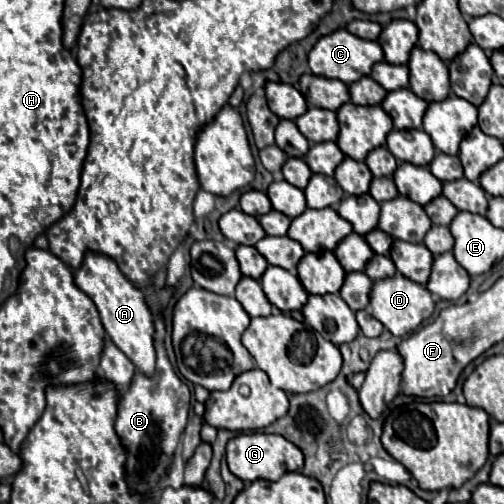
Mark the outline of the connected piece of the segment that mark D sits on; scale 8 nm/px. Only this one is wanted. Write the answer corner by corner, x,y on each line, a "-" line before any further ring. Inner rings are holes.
399,272
389,276
389,278
383,278
383,280
375,280
373,282
373,288
371,288
371,300
369,300
369,308
371,308
371,314
393,334
393,336
407,336
409,332
417,330
417,326
427,320
433,310
435,310
435,302
431,298
431,292
413,282
413,280
407,280
405,276
401,276

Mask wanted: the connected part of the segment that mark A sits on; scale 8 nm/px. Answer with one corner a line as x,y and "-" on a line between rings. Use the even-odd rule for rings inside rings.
89,252
79,270
75,270
75,284
95,302
105,332
111,342
145,374
153,376
155,372
155,326
153,314
147,306
145,294
137,290
117,268
117,264
101,254

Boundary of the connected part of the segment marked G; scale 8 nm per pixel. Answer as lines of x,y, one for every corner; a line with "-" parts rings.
251,432
251,434
239,434
229,440
227,444
227,464
229,470
241,478
243,482
253,482
255,478
263,480
279,480
285,472
295,472
303,466
303,454
301,450
285,440
279,434
263,434
263,432

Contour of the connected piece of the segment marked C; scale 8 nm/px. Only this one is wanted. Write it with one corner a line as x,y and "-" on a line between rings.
339,28
339,30
335,30
327,36
321,36
317,40
315,48
311,48
311,52
309,52
309,68
317,76
337,78
345,84
351,84
363,76
369,76
373,64
381,62
383,58
385,58
383,50
375,40
363,40
359,36
353,36
345,28

